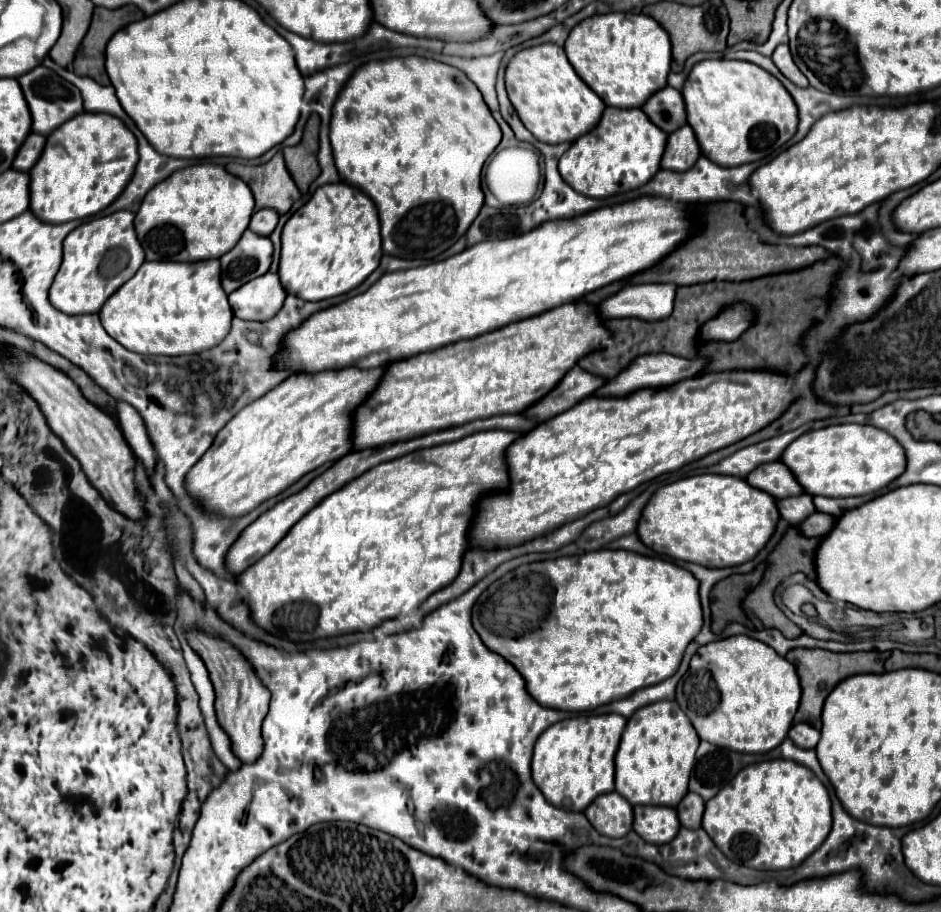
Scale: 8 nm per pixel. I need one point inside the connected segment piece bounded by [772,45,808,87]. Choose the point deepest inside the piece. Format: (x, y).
(782, 58)

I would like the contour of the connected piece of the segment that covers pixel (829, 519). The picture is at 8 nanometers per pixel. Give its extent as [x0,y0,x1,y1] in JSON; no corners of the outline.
[800,513,836,537]

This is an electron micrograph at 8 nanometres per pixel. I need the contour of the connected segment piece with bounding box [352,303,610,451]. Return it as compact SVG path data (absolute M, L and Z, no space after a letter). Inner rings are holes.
M568 303L556 307L554 311L546 311L542 315L500 327L492 333L484 333L476 339L458 341L436 351L420 353L412 359L396 361L386 369L386 373L378 381L376 389L368 395L368 399L360 403L354 411L354 449L362 451L368 447L400 443L412 437L428 435L432 431L458 427L476 419L520 413L534 401L544 397L550 391L550 387L554 387L564 377L564 373L576 365L580 357L594 351L596 347L606 347L608 339L610 333L600 325L600 319L592 305Z

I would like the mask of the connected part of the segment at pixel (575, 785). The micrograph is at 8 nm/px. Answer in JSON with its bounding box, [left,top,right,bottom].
[532,713,626,811]

